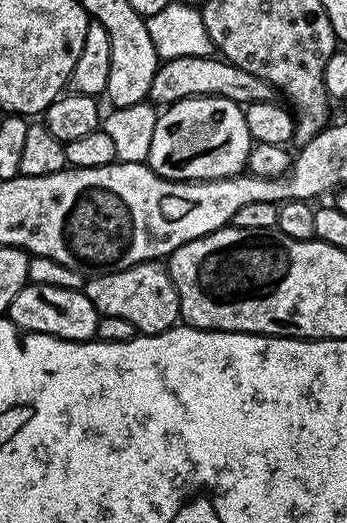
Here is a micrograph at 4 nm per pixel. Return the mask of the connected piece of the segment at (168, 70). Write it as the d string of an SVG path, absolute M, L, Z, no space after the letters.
M213 55L209 57L170 58L156 68L154 83L150 83L149 98L157 106L167 107L187 97L225 97L242 107L254 103L276 101L277 90L266 79L234 66L228 60Z

